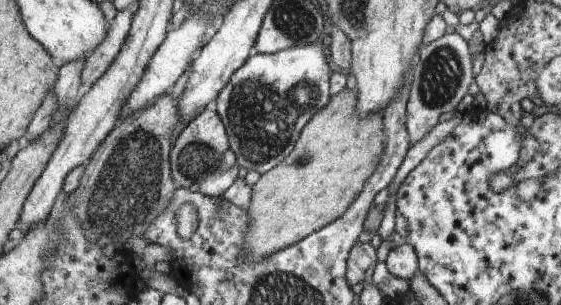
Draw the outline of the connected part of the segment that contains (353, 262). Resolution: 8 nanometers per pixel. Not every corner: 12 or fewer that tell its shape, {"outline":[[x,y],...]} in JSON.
{"outline":[[358,244],[349,256],[350,286],[372,283],[378,254],[372,244]]}

